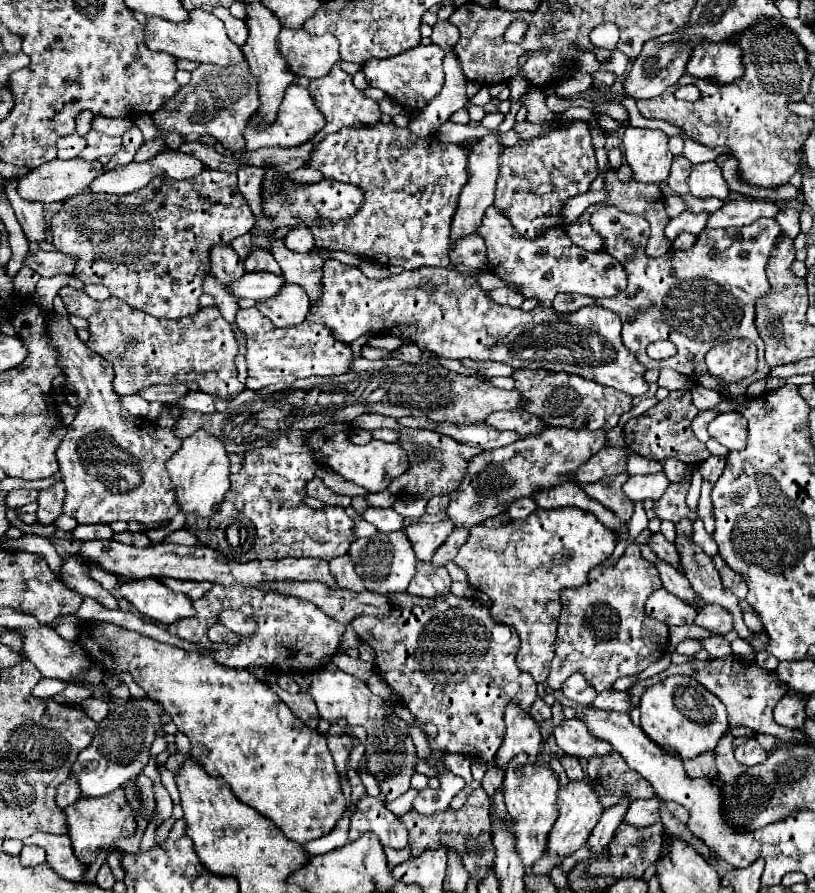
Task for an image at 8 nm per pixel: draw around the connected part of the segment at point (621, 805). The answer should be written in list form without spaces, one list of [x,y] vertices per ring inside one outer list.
[[[622,796],[622,800],[620,800],[618,804],[606,808],[604,814],[602,814],[602,818],[600,818],[600,822],[598,822],[596,828],[592,830],[588,842],[586,842],[582,848],[578,848],[578,852],[574,852],[574,856],[568,856],[568,858],[562,862],[560,868],[562,868],[564,872],[568,872],[568,870],[572,870],[572,868],[576,866],[578,860],[598,856],[598,854],[608,846],[608,842],[612,840],[612,836],[614,836],[618,824],[624,820],[630,802],[632,802],[632,800],[630,800],[628,796]]]

